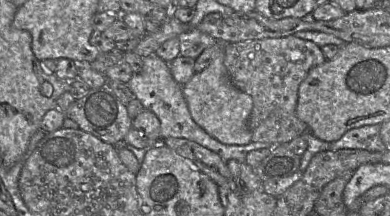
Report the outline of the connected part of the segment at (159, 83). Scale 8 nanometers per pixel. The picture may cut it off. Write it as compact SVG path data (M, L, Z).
M155 54L144 57L142 70L140 73L134 74L126 85L143 107L150 110L159 119L162 140L169 137L188 139L217 153L225 162L234 159L240 163L246 162L247 154L250 151L272 149L278 146L266 142L251 142L247 145L226 145L211 137L193 120L183 94L183 86L174 79L169 63Z

